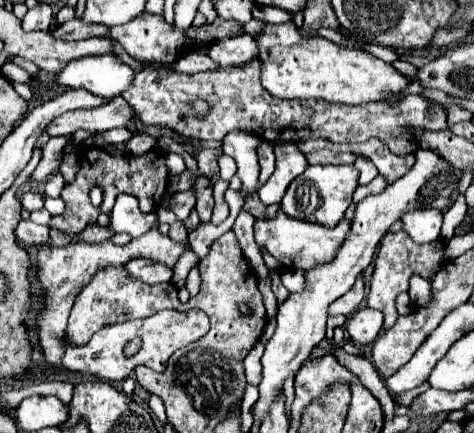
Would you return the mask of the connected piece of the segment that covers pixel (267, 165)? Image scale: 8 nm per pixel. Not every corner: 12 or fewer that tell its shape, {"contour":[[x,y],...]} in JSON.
{"contour":[[262,141],[260,157],[260,183],[266,183],[274,173],[272,143]]}

